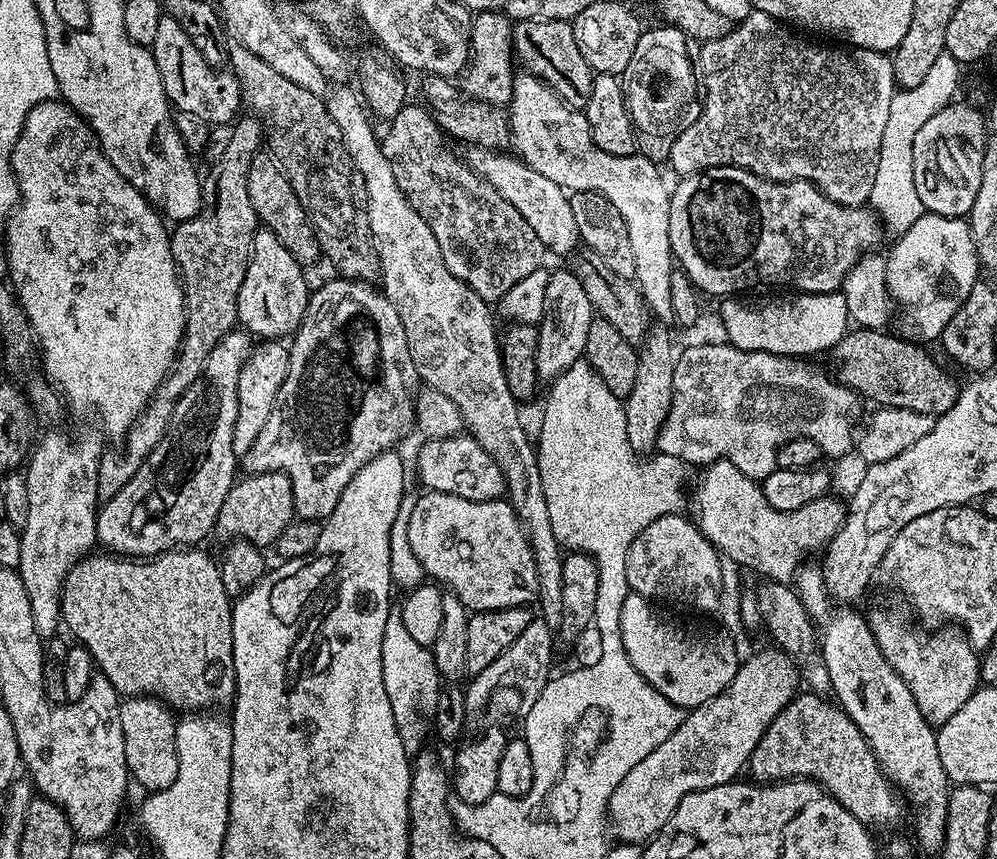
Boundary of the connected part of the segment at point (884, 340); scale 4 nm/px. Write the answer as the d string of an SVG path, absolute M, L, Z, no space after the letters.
M857 327L848 331L830 350L830 357L836 363L835 379L861 397L877 400L875 403L880 406L909 408L934 417L946 414L954 406L961 385L938 361L932 360L924 349L927 347L888 334L878 328Z

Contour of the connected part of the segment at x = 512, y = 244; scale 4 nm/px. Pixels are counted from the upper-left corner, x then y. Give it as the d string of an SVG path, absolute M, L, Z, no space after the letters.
M406 106L387 125L388 133L383 133L384 153L394 170L394 178L402 190L404 197L422 214L426 226L434 230L434 238L438 238L438 246L442 250L442 258L446 258L446 266L470 290L474 290L483 300L499 302L514 286L514 282L522 282L526 274L534 274L544 263L545 246L538 240L538 235L530 228L522 214L502 198L483 177L473 172L463 159L448 149L449 141L439 125L433 120L433 113L427 107L412 108Z

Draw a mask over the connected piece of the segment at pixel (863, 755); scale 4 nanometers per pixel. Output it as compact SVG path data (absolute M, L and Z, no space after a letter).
M811 690L793 696L788 705L770 722L747 763L756 782L814 780L854 818L875 828L896 828L906 820L906 804L901 793L880 769L866 738L854 722L831 699Z

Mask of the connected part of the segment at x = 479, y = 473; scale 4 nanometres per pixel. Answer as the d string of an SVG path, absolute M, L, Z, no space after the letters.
M461 434L437 440L425 439L423 443L420 453L416 456L416 472L427 491L454 494L458 498L474 502L499 500L505 495L504 475L498 462L494 462L494 458L490 458L486 450L478 446L472 435Z

